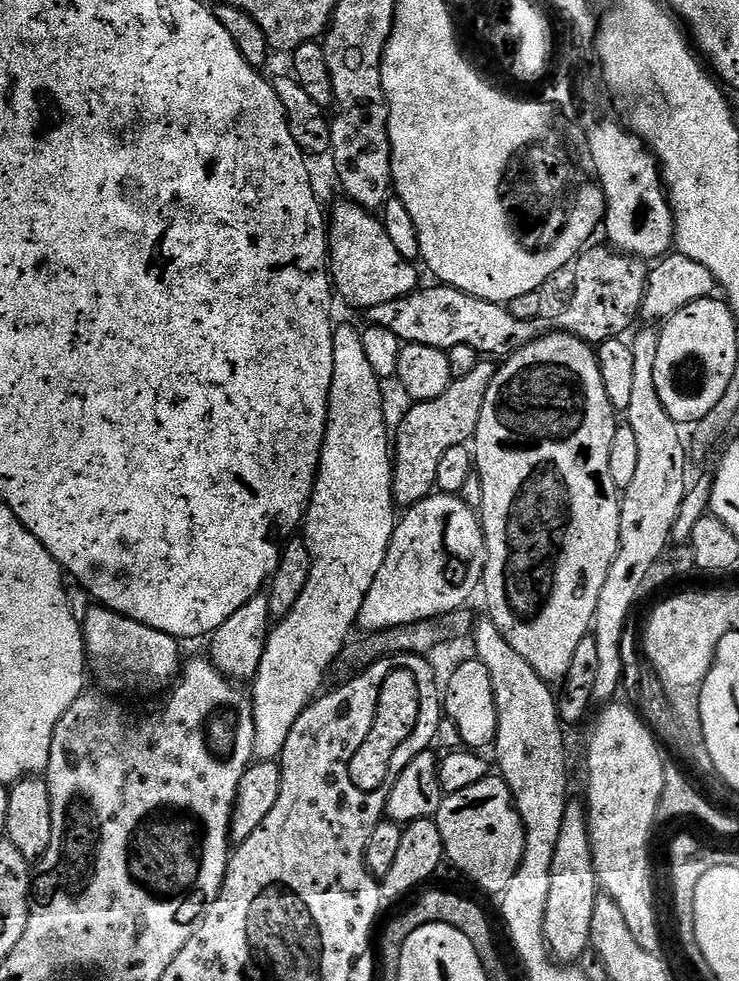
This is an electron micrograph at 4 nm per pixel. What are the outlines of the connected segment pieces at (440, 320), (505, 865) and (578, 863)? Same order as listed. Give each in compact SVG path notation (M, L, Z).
M435 286L421 287L394 302L367 309L367 323L394 330L404 344L421 344L445 350L454 346L470 346L484 358L507 358L522 350L534 339L533 321L516 320L507 306L474 298L457 288Z
M490 774L482 778L482 782L474 782L474 786L466 786L466 790L449 792L440 803L434 817L438 830L442 834L444 855L460 872L465 872L484 892L503 894L506 886L510 886L514 874L518 874L518 866L524 853L524 827L516 804L512 800L512 791L508 783L499 775Z
M572 798L566 806L566 814L562 814L562 830L558 833L558 847L550 866L550 894L546 898L544 919L544 940L559 963L579 961L582 952L591 945L590 922L594 915L594 902L601 892L588 829L588 806L583 799Z

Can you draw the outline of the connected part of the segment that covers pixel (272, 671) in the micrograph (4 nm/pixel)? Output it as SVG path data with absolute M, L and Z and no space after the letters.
M352 322L337 324L332 330L332 337L334 338L334 378L330 386L328 429L320 455L320 471L316 474L316 485L312 488L312 500L308 504L308 515L305 516L302 525L303 539L307 540L308 549L312 551L310 578L306 578L306 590L302 590L302 598L298 598L298 602L294 604L294 610L290 610L290 614L279 617L278 623L268 633L266 650L262 654L262 662L258 666L258 674L250 684L252 709L254 710L254 757L256 760L276 760L279 757L280 752L286 746L286 738L290 738L290 730L294 730L294 722L298 722L300 715L308 709L308 705L316 699L318 693L325 687L325 685L323 686L324 676L326 680L332 663L336 661L338 654L353 635L352 627L354 629L357 627L362 602L366 598L370 586L374 586L374 578L378 578L378 570L382 570L382 562L386 562L388 547L398 523L398 508L392 498L393 453L390 451L390 424L388 428L387 422L384 421L384 392L380 389L383 388L382 381L374 374L369 360L366 359L366 354L362 350L361 329L359 327L355 328L354 324Z

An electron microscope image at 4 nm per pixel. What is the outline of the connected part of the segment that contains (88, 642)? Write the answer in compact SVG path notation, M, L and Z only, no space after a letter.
M92 606L85 616L82 616L84 630L84 650L86 664L94 675L100 679L99 687L109 694L120 694L124 684L132 688L160 688L171 685L179 677L182 671L182 659L180 660L181 641L170 634L162 634L162 630L154 630L142 622L134 622L117 612L111 612L103 606Z

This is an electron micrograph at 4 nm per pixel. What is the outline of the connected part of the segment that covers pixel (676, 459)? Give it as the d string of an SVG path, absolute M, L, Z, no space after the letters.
M644 327L648 328L642 329L630 340L634 354L634 383L630 406L626 409L626 423L638 437L638 470L634 473L630 486L622 492L618 554L614 558L614 566L610 566L610 574L606 574L602 594L598 594L598 610L592 619L590 633L598 646L598 679L594 682L592 698L600 706L615 701L620 683L623 680L625 683L626 658L622 654L622 638L630 623L628 615L631 614L652 567L658 562L660 564L662 557L669 551L674 522L678 518L684 493L690 487L690 452L686 447L685 433L683 436L680 433L683 432L681 425L676 424L670 414L666 414L662 401L658 398L658 390L654 387L654 361L658 359L660 333L655 327Z

